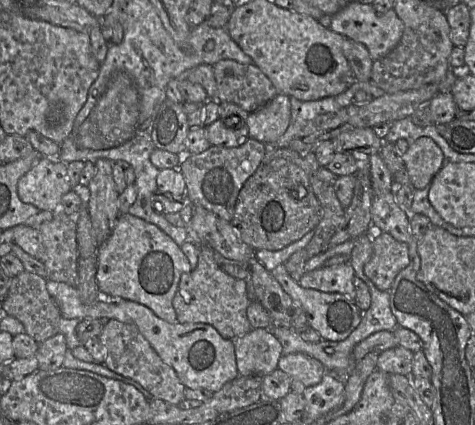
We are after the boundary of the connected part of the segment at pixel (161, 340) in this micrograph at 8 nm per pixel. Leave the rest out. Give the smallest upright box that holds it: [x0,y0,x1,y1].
[46,280,239,392]

